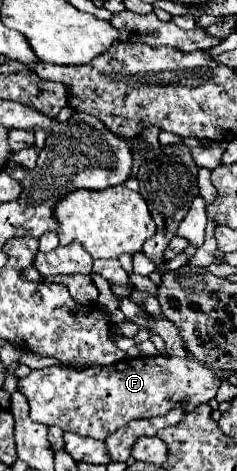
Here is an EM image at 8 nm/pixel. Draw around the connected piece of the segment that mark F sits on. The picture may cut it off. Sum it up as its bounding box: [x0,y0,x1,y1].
[17,355,221,441]

